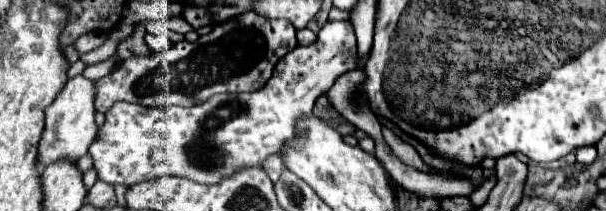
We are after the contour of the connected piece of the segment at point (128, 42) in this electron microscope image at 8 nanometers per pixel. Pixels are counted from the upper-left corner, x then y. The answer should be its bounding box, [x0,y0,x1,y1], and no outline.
[117,22,151,60]

